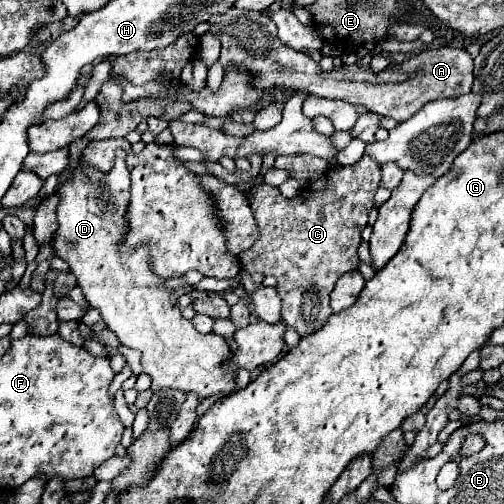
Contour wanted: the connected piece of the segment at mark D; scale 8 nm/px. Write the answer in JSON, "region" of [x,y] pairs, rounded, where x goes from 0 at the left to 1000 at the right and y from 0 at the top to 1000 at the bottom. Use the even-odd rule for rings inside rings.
{"region":[[[234,296],[234,317],[228,331],[216,341],[192,341],[185,333],[173,333],[165,321],[145,337],[141,357],[121,365],[121,377],[113,385],[121,389],[117,413],[113,413],[113,437],[117,456],[105,476],[105,492],[117,512],[125,512],[141,540],[153,548],[153,563],[161,567],[173,599],[181,611],[192,611],[216,651],[232,663],[244,687],[268,690],[280,698],[280,722],[284,738],[300,746],[304,762],[300,774],[319,770],[351,770],[363,778],[387,778],[395,794],[407,794],[423,782],[458,782],[470,762],[470,738],[454,738],[446,722],[458,710],[454,683],[427,663],[395,663],[379,635],[359,631],[359,615],[351,607],[351,591],[339,587],[339,575],[323,567],[327,556],[308,548],[296,532],[296,504],[288,488],[276,488],[256,508],[236,504],[240,472],[248,472],[248,417],[256,405],[256,337],[248,321],[252,304]]]}

